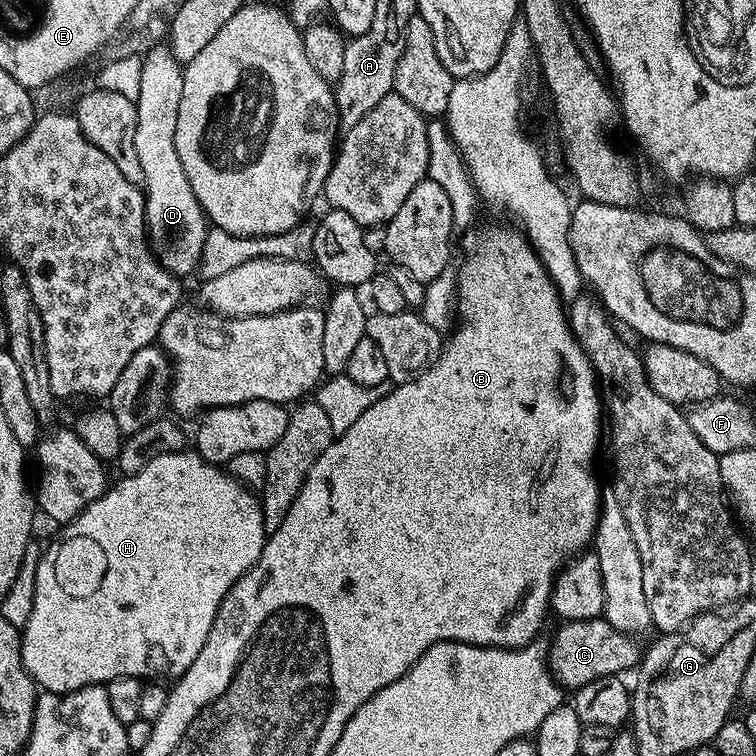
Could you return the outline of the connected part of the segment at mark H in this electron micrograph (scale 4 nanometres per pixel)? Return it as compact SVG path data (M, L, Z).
M181 450L162 454L154 462L146 462L142 470L133 476L124 476L113 483L82 514L78 514L68 524L59 529L60 541L56 549L45 547L40 554L34 578L34 610L24 623L20 638L20 661L30 678L45 692L73 692L91 684L107 685L109 680L119 676L137 678L178 678L198 658L206 638L214 626L220 604L228 597L228 592L258 562L264 549L266 533L264 530L264 510L260 501L243 484L229 476L223 467L206 462L195 450Z

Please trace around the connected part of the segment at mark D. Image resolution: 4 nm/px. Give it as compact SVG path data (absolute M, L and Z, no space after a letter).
M161 42L142 56L142 83L136 102L134 150L142 162L144 182L144 223L149 245L161 266L177 278L185 278L200 267L202 246L210 221L198 202L182 170L178 150L174 146L174 126L178 126L178 102L182 102L184 70L172 49Z

